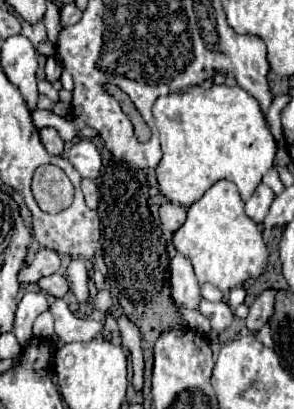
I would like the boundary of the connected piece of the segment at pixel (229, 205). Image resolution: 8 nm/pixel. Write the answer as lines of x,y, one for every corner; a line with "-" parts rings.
217,181
187,211
187,221
175,231
173,245
183,253
197,275
199,285
211,283
223,293
243,285
249,277
259,277
267,265
267,245
259,225
243,211
243,201
235,183

